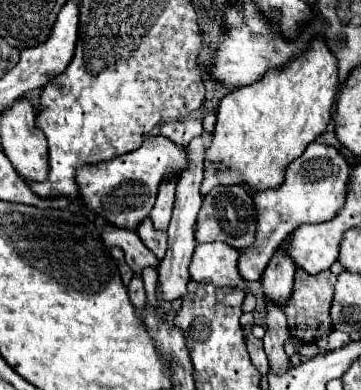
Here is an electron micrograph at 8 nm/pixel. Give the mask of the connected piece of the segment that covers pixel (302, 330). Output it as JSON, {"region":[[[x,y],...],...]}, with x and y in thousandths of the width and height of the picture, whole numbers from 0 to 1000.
{"region":[[[839,692],[817,697],[817,733],[812,733],[812,754],[795,769],[795,779],[784,785],[784,800],[795,810],[801,826],[801,851],[812,867],[834,872],[834,877],[867,877],[889,862],[906,862],[917,851],[917,815],[911,815],[911,785],[922,769],[922,733],[928,733],[934,708],[917,703],[911,692],[889,697],[889,703],[850,703]]]}

